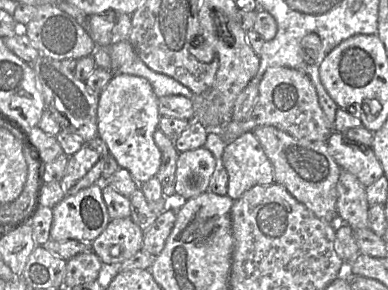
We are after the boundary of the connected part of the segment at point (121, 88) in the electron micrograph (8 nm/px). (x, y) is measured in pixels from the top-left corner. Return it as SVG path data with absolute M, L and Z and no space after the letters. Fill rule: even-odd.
M114 74L98 95L98 136L105 142L120 168L128 170L138 184L156 176L160 168L162 153L153 138L160 117L158 97L143 77Z

